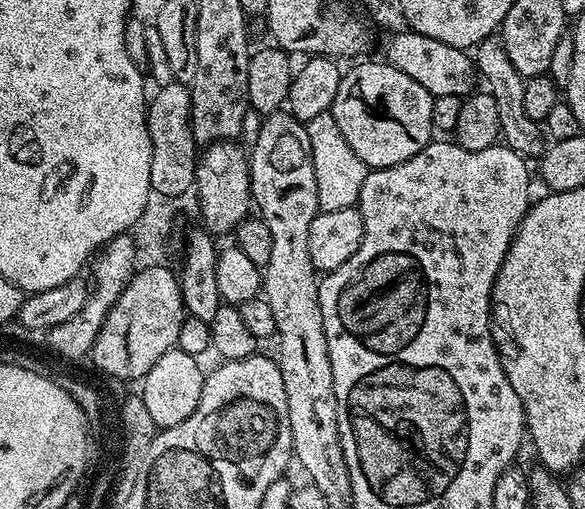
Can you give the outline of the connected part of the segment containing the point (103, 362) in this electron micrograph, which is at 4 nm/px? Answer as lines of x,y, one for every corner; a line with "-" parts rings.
168,266
139,269
133,272
110,314
106,314
106,322
102,322
102,330
98,330
90,360
96,363
98,371
116,380
139,381
150,370
150,366
162,358
162,354
176,347
178,330
182,330
185,315
176,272

